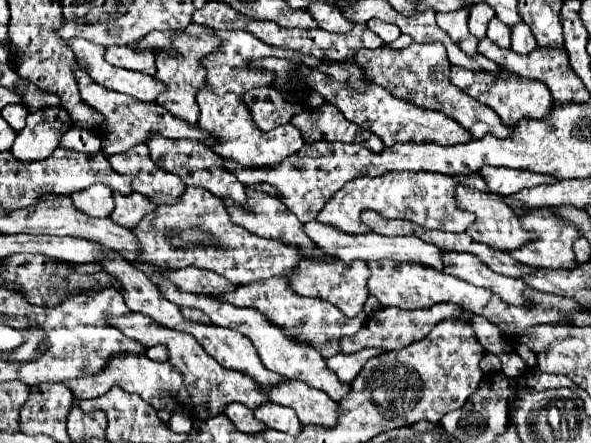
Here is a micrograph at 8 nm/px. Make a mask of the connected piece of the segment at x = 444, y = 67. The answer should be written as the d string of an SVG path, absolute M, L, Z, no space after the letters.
M410 43L406 49L394 51L394 49L360 49L354 57L358 67L364 71L364 77L376 85L382 85L386 91L390 91L394 97L410 101L418 107L440 111L448 115L450 119L458 121L472 137L484 137L486 133L492 133L496 137L508 137L512 133L510 127L504 127L500 117L496 113L474 101L470 95L466 95L462 89L452 85L450 79L450 63L444 51L442 43Z

